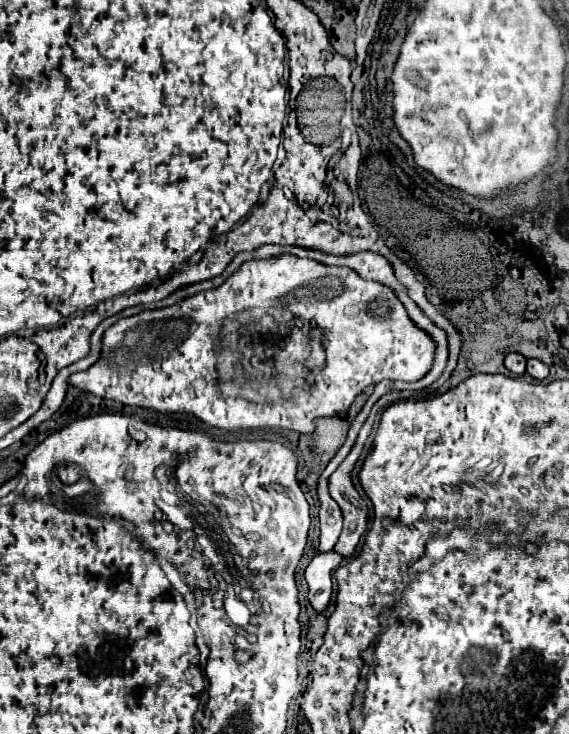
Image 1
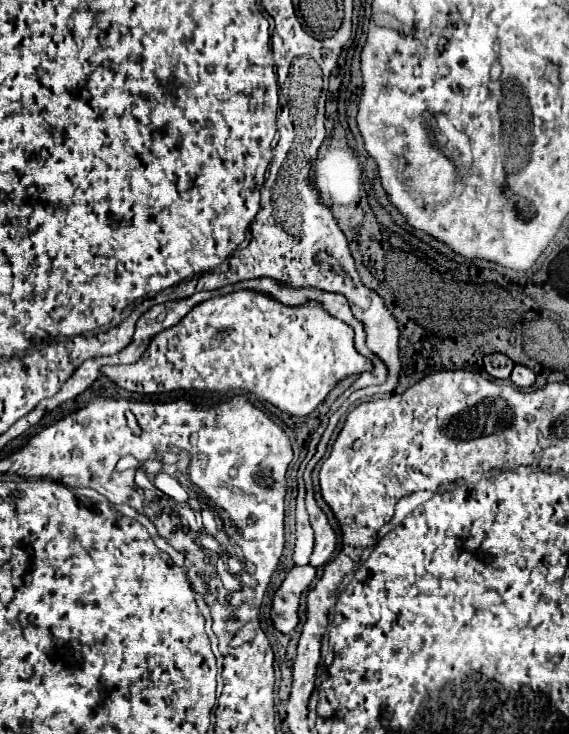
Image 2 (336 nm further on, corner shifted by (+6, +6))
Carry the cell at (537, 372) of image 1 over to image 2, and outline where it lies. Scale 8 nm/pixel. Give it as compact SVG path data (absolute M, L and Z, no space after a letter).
M520 364L514 366L512 376L510 376L510 380L520 388L530 388L534 384L534 378L536 378L534 372L530 368L526 368L526 366L520 366Z

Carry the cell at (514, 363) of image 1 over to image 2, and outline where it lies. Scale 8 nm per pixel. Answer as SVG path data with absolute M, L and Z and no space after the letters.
M488 354L484 358L484 370L496 380L508 380L512 368L514 368L514 362L504 354Z

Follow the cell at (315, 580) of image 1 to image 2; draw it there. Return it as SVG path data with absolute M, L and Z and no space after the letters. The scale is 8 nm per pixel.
M310 564L294 566L284 578L282 586L276 590L272 598L270 620L280 634L290 634L296 628L300 596L314 580L314 576L316 576L316 568L312 568Z

